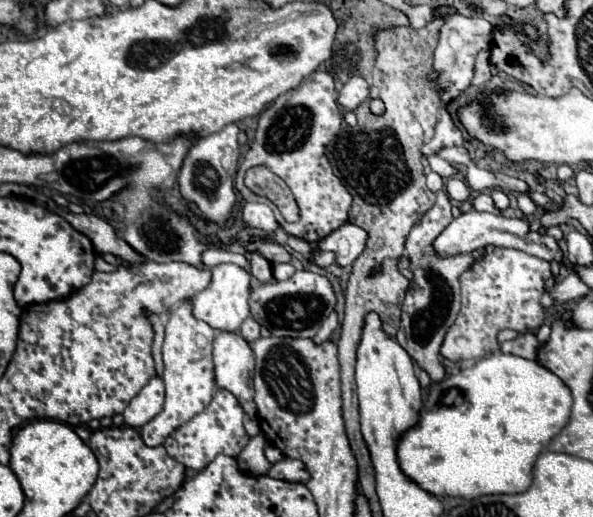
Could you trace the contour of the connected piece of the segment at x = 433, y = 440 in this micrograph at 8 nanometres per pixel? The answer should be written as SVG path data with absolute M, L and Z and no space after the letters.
M494 352L494 354L478 360L472 368L466 368L466 370L462 370L462 372L446 378L444 382L430 386L428 400L424 402L424 408L420 412L418 424L414 428L410 428L402 436L402 440L398 444L400 468L402 468L402 472L410 480L414 480L418 486L422 486L424 490L428 490L434 496L448 494L448 496L456 496L456 498L478 498L480 496L486 496L486 494L520 494L520 492L526 492L530 488L530 482L532 482L532 468L534 468L534 462L536 462L538 454L566 426L566 422L570 420L570 410L572 410L572 394L570 394L570 388L554 372L546 370L536 360L526 360L526 358L520 358L520 356L514 356L514 354Z

